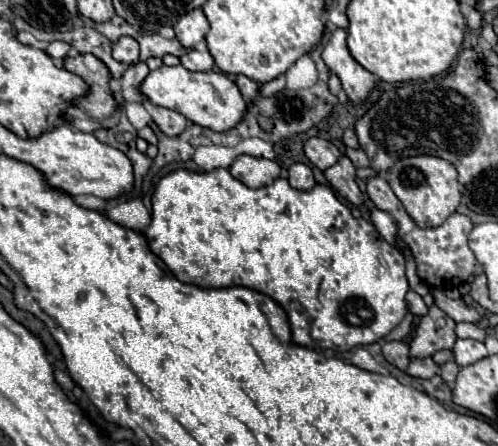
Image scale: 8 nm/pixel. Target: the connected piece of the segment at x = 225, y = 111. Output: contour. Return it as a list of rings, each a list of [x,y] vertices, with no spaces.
[[[163,65],[157,71],[151,71],[147,79],[141,85],[141,91],[145,97],[165,109],[181,113],[185,119],[199,127],[207,127],[211,131],[229,131],[239,121],[243,121],[249,103],[243,99],[239,87],[235,81],[231,81],[221,71],[209,71],[209,73],[191,73],[185,67],[167,67]]]

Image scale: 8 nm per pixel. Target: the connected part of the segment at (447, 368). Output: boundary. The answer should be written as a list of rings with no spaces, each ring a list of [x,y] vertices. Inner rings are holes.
[[[449,361],[449,363],[441,365],[441,377],[443,377],[445,383],[453,385],[455,379],[457,379],[457,373],[459,373],[459,365],[455,361]]]

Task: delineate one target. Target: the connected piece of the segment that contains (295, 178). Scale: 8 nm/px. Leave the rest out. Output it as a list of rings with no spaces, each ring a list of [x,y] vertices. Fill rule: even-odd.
[[[293,163],[289,167],[289,185],[295,189],[311,189],[315,185],[313,171],[303,163]]]

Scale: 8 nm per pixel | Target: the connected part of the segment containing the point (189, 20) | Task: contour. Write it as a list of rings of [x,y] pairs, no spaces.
[[[201,9],[189,11],[175,25],[175,35],[177,35],[179,43],[187,49],[193,49],[201,39],[205,39],[207,31],[209,31],[209,23]]]

